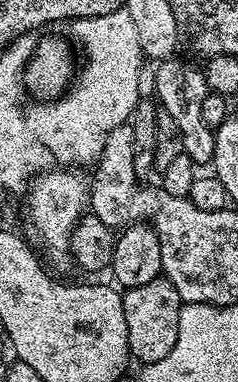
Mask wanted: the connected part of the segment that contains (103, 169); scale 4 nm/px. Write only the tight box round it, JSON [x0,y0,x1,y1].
[89,124,149,228]

